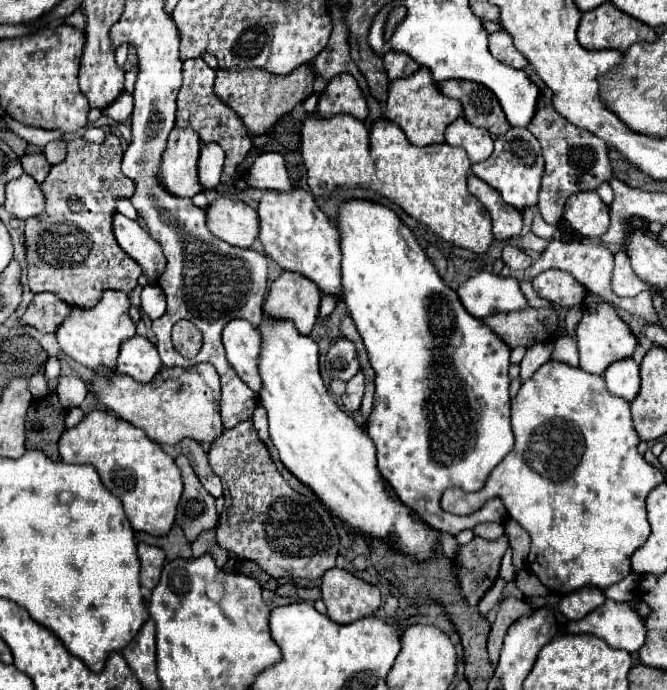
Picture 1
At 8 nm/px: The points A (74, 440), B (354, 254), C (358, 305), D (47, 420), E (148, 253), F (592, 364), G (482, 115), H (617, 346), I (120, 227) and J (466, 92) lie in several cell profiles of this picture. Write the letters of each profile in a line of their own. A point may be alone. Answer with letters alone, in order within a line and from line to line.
A
B C
D
E I
F H
G J

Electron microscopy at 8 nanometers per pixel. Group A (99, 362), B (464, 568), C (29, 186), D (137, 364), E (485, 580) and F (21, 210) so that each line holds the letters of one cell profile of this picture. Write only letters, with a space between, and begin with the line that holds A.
A
B E
C F
D

